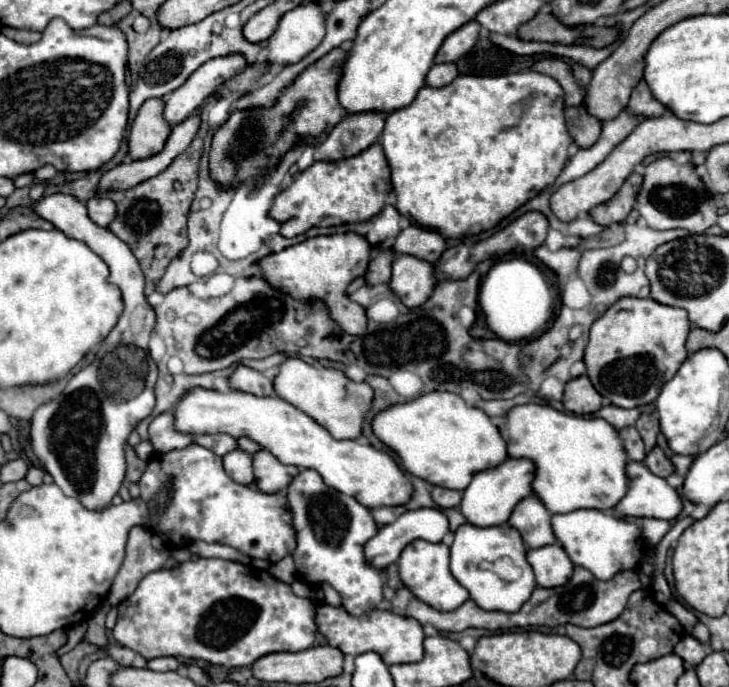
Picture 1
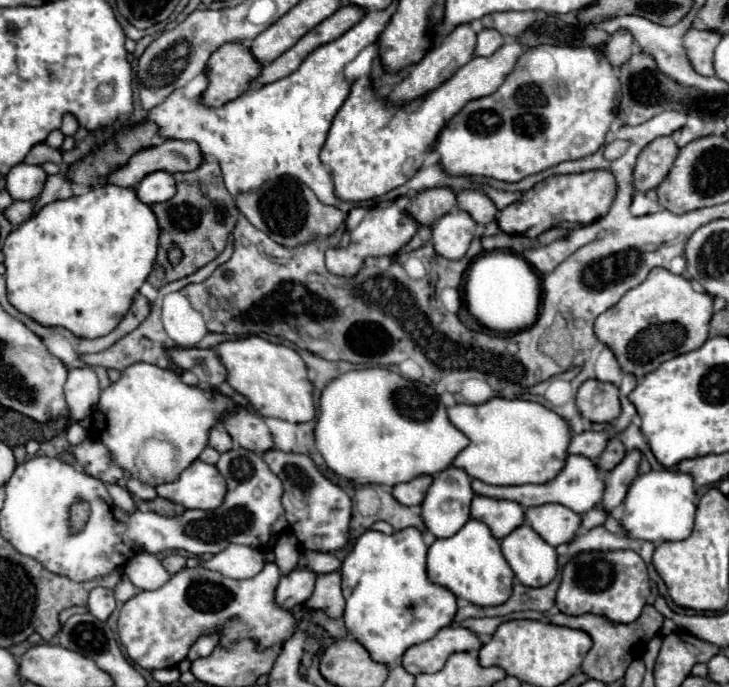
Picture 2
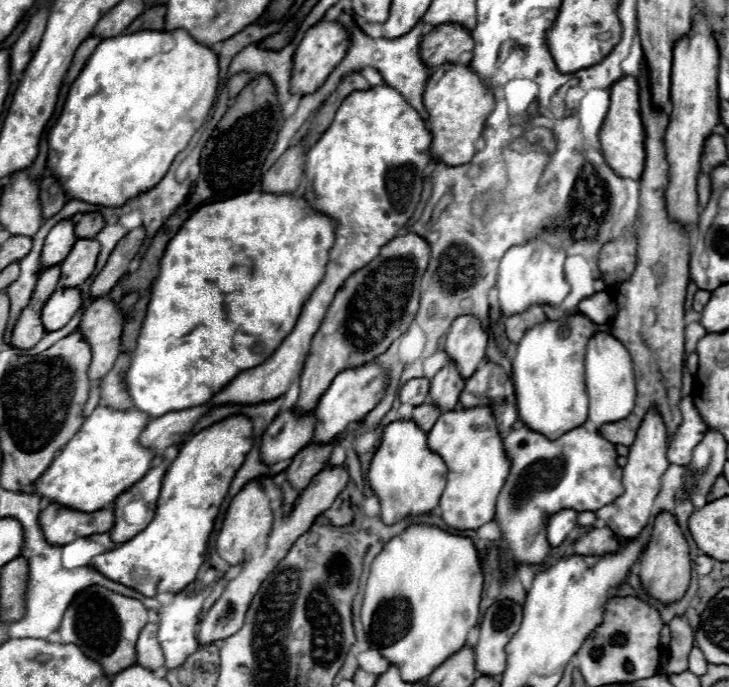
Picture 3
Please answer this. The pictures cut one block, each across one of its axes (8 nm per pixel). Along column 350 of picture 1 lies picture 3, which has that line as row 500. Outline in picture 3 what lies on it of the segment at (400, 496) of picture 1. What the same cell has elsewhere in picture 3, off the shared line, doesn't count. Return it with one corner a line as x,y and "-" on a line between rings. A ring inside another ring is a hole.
476,406
444,412
434,424
434,430
428,432
428,446
440,454
448,468
446,488
440,498
442,520
458,530
476,530
490,522
494,518
496,498
510,472
510,460
490,410

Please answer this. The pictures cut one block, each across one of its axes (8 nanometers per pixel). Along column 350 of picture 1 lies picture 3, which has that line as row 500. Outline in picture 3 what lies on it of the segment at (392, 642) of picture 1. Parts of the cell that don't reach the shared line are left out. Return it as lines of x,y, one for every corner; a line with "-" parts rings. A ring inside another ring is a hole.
648,410
648,414
644,416
644,420
638,428
636,440
630,446
628,464
624,466
624,474
622,474
624,494
618,496
612,504
606,504
596,512
596,518
600,522
608,524
614,530
614,534
618,534
620,538
634,538
650,522
652,510
654,510
654,500
662,486
662,476
670,464
666,460
666,448
668,448
666,426
656,410

